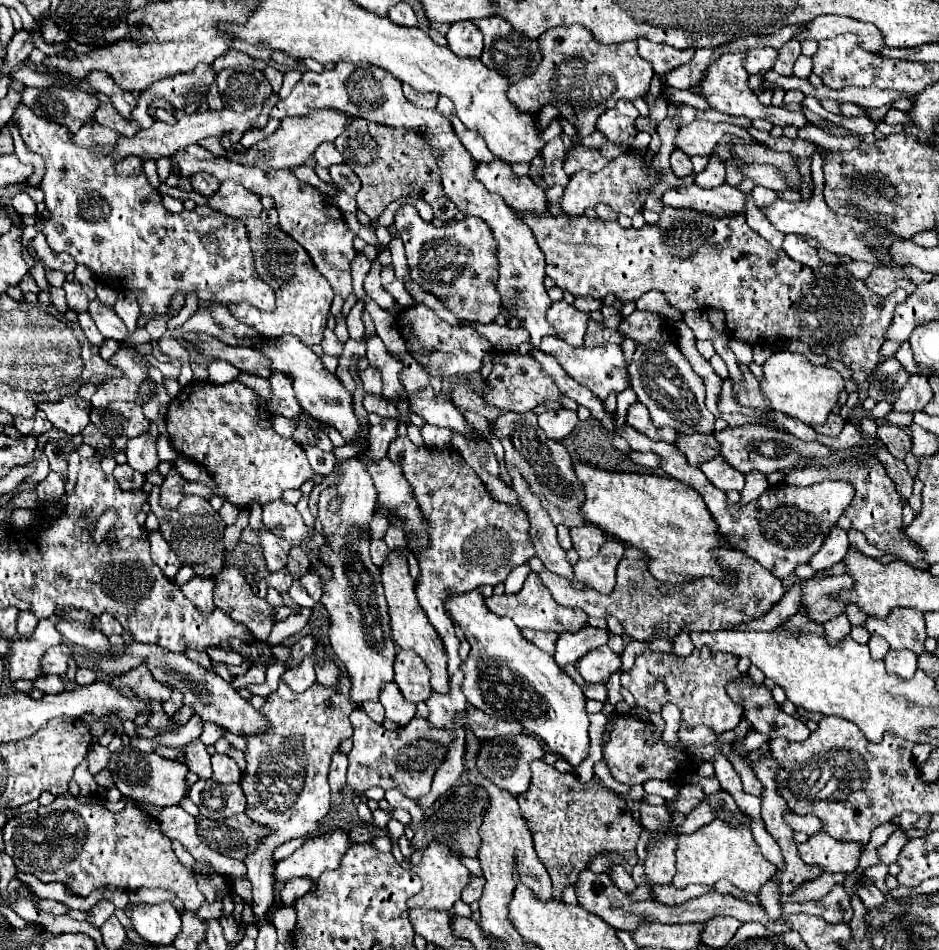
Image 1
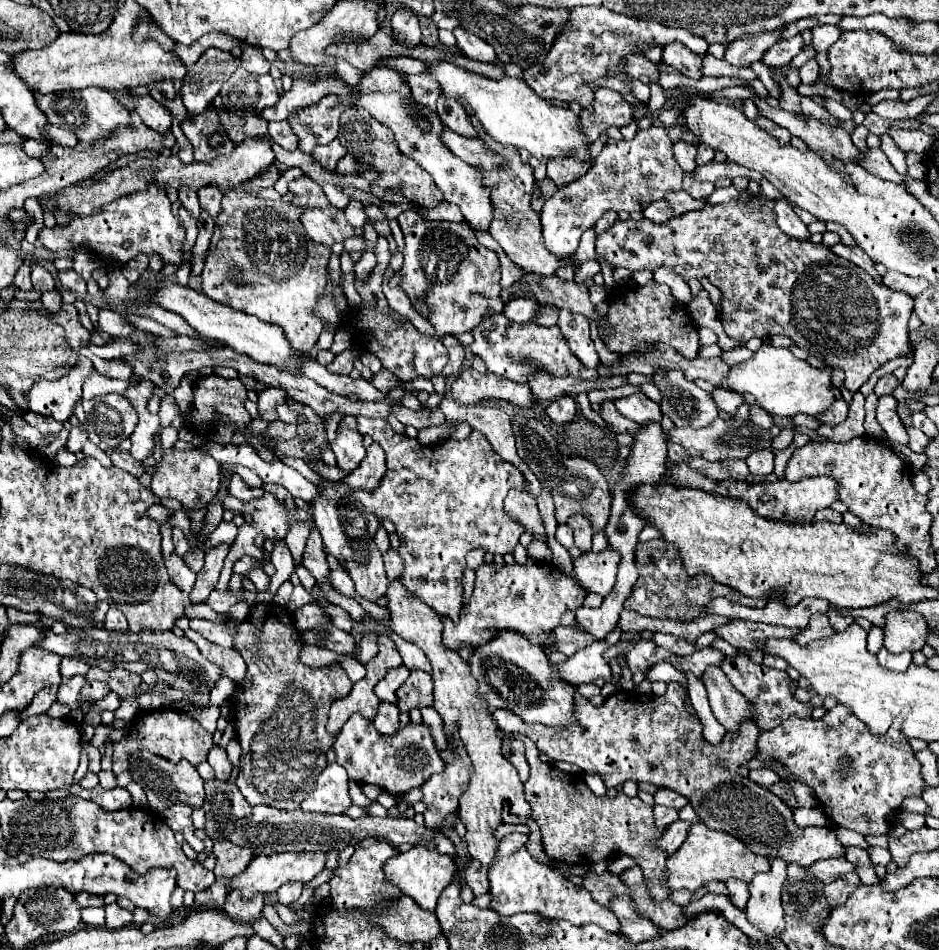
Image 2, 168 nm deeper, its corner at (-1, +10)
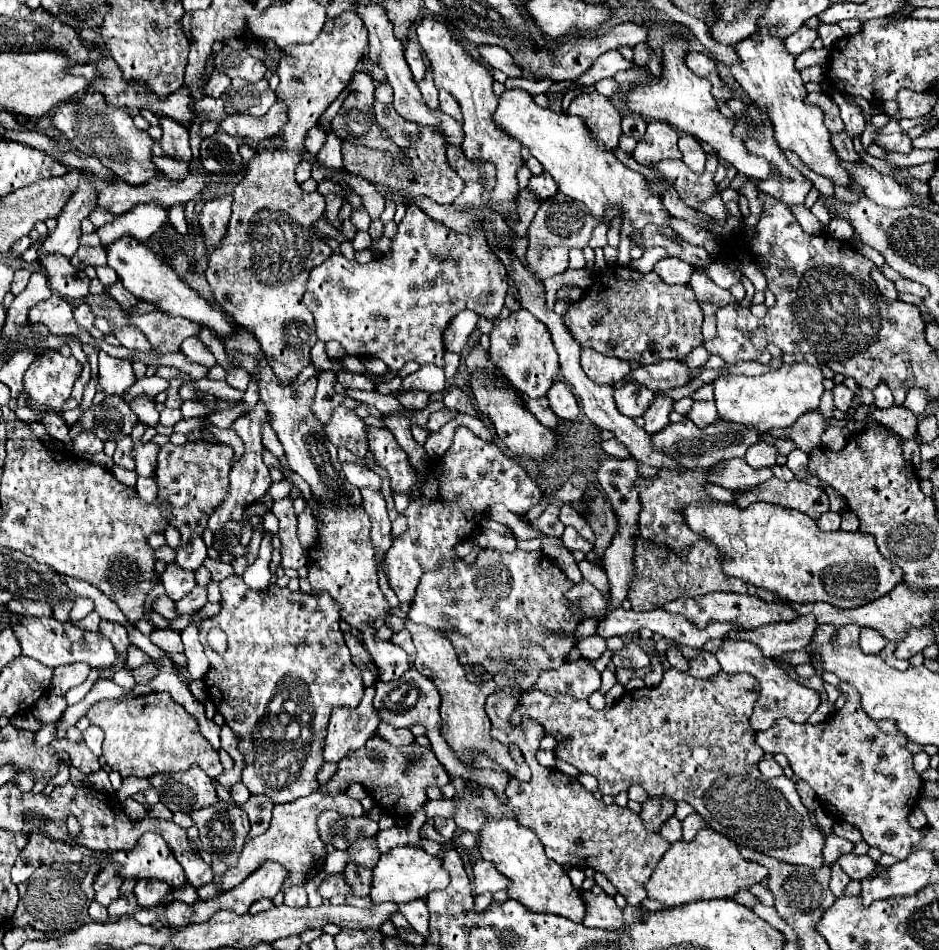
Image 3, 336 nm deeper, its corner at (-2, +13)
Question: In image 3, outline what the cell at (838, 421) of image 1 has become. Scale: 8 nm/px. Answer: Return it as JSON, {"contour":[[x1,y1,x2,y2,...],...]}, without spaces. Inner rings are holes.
{"contour":[[841,383,841,385,835,385,835,387,833,387,833,399,835,399,835,407,845,413,845,411,851,407,853,393]]}

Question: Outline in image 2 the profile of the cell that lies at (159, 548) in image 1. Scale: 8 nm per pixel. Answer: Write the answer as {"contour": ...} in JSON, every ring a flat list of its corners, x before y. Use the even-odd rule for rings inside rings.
{"contour":[[172,554,172,556,164,558,164,566,168,570,168,576,170,576,172,584,176,584,182,592,190,592,192,590,196,574,186,566,186,562,180,556]]}

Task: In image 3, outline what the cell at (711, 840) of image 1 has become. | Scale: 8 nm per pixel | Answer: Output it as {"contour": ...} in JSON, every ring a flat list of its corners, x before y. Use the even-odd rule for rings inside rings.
{"contour":[[705,827,693,841,679,841,669,847,667,855,661,857,651,879,645,883,645,889,649,899,675,907,695,899,731,897,737,889,749,889,763,877,767,877,767,869,763,865,743,859,735,841,711,831,711,827]]}

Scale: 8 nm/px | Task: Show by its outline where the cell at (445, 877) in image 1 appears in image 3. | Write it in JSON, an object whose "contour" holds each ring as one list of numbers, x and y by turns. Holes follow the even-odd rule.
{"contour":[[393,847,373,867,373,885,371,885,371,901,373,903,411,903,417,899,427,899,431,891,445,889,449,883,449,875,439,857,425,853,421,847]]}

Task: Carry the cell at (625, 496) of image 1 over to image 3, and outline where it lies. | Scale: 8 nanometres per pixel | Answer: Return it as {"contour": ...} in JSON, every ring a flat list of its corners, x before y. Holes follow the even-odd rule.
{"contour":[[691,503,691,507,683,509,683,519,691,527,691,531,705,535,707,541,715,543,719,549,719,563,727,577,743,579,745,583,751,583,755,587,773,591,777,599,789,601,789,603,815,603,815,601,827,601,841,609,855,609,861,605,867,605,885,593,889,593,897,583,901,583,903,571,895,567,889,559,883,559,883,555,877,549,877,543,873,535,855,531,833,531,825,533,819,531,817,521,803,515,801,511,785,509,771,503,753,503,751,507,737,507,735,503]]}

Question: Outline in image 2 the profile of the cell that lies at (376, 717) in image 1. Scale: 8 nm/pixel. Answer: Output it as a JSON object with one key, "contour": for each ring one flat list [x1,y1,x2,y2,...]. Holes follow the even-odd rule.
{"contour":[[382,702,382,704,380,704,380,710,378,710,376,718,374,718,374,728,376,728,380,734,392,736,392,734,396,734,398,728,400,728,398,716,400,716,400,712,398,712,398,708,396,708,394,704]]}

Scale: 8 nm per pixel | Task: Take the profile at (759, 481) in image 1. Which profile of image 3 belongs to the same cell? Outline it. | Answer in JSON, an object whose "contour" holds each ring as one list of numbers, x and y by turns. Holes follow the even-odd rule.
{"contour":[[763,441,751,445,751,447,747,449,747,455,745,455,747,463,749,463,751,467,755,467,755,469,775,465,775,457,777,457,777,449,775,449,773,445,769,445,769,443,763,443]]}

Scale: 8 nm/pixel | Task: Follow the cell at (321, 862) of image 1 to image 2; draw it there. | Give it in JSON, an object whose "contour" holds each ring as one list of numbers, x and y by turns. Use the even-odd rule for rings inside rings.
{"contour":[[298,852,298,854,270,854,270,856,256,856,244,872,232,878,232,890,242,892,242,900,250,900,254,894,270,894,276,892,286,882,310,882,318,872,324,870,326,854,322,852]]}

